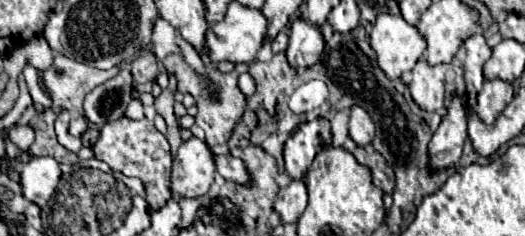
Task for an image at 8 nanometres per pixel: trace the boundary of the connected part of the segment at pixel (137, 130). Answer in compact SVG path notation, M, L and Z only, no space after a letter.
M118 118L114 122L108 122L102 132L100 140L94 144L94 154L98 160L106 162L112 170L118 170L126 176L138 176L148 194L148 204L152 210L162 208L170 198L170 170L172 170L172 156L170 146L164 134L160 134L152 122L148 120L130 120L130 118Z

